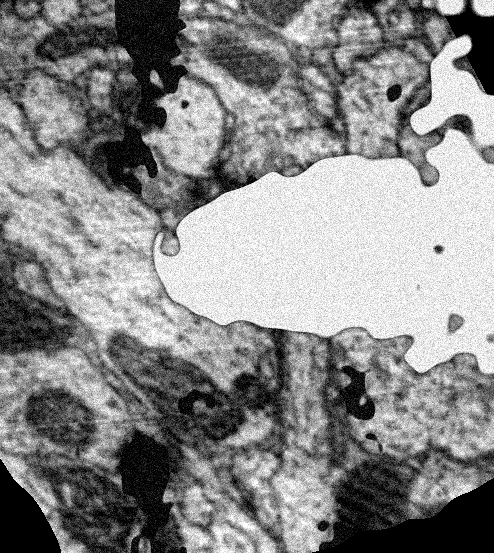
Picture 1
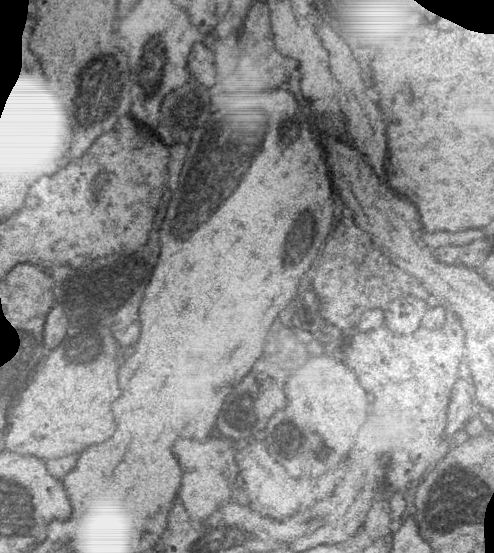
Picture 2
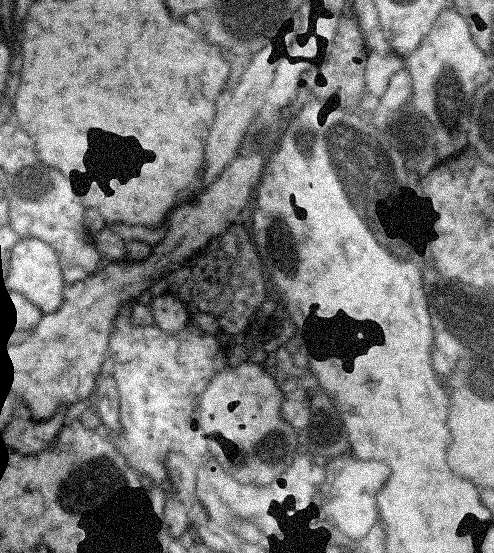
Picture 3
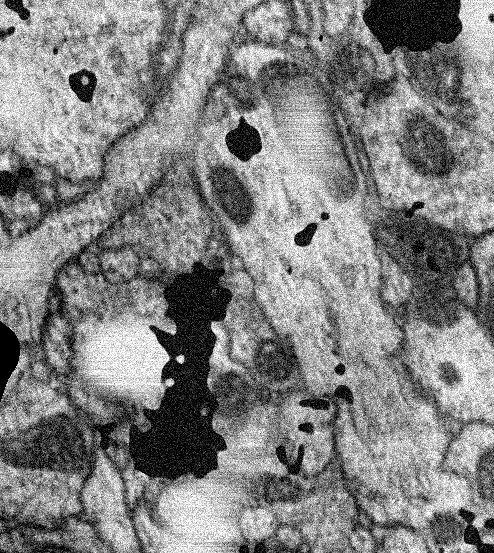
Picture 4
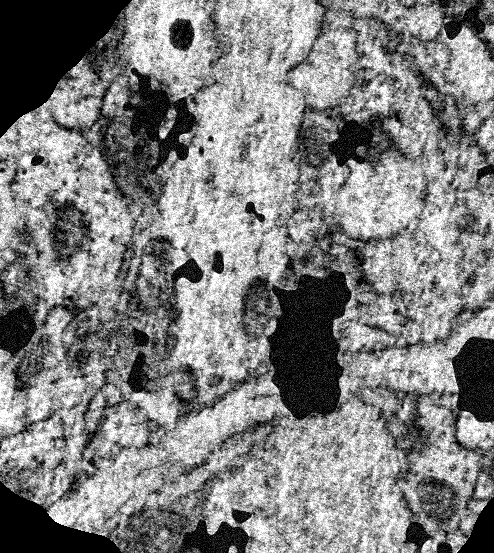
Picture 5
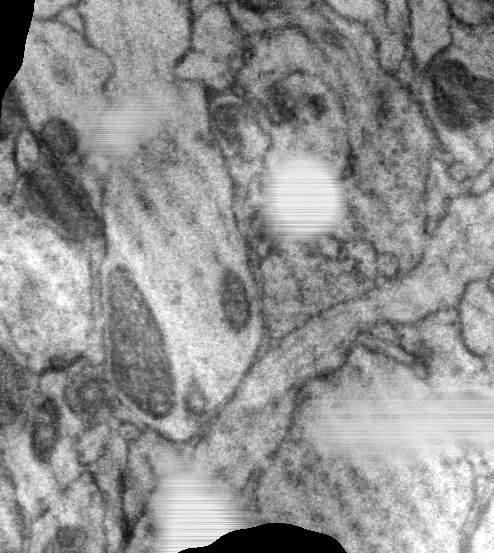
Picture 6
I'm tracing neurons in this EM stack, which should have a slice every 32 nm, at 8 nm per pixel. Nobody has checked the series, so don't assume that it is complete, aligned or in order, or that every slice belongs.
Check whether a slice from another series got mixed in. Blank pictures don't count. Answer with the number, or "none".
none

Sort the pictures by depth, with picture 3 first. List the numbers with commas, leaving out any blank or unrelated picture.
3, 2, 6, 5, 4, 1

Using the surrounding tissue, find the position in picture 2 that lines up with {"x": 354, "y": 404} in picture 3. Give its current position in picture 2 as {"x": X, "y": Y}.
{"x": 213, "y": 384}

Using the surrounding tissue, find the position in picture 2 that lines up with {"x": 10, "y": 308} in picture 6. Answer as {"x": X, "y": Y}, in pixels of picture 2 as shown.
{"x": 84, "y": 170}

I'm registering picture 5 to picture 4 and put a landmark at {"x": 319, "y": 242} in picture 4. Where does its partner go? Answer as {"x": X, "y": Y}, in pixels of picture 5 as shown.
{"x": 211, "y": 216}

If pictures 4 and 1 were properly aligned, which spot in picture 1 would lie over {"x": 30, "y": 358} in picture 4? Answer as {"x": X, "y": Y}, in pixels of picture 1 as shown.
{"x": 335, "y": 64}

